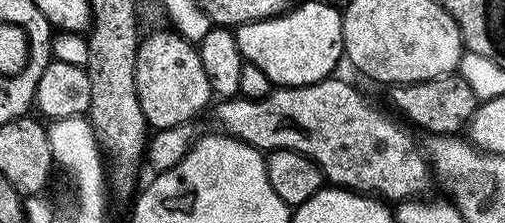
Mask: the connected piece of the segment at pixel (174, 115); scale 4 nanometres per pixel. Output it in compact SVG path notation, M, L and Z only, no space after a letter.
M160 30L139 41L136 62L137 96L147 125L154 130L187 124L204 109L213 92L205 77L197 47L174 30Z

